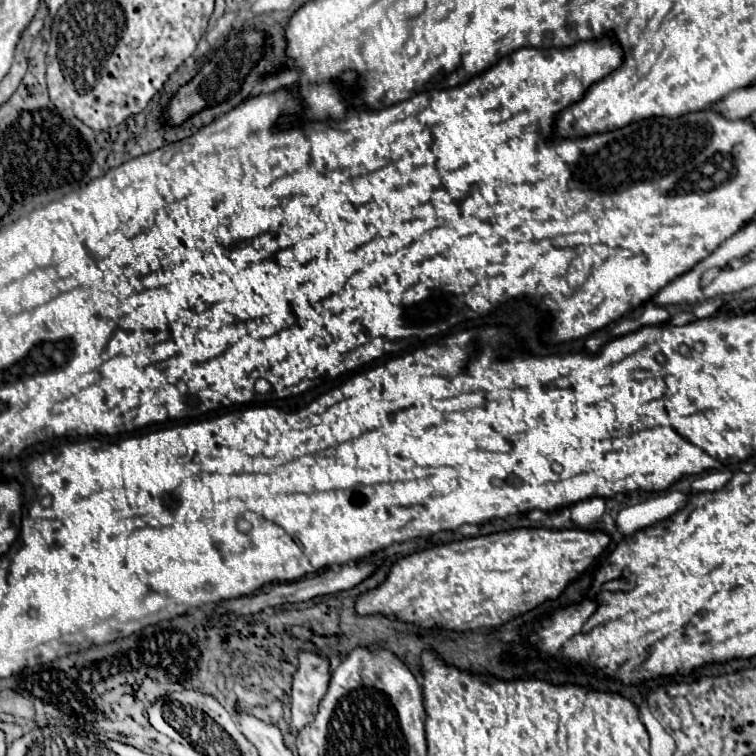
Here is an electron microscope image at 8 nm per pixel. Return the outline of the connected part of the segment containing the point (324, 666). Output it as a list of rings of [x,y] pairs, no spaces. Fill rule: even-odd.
[[[300,653],[300,669],[294,675],[292,685],[292,717],[290,733],[298,733],[306,727],[318,711],[318,701],[324,697],[330,681],[328,659],[318,653]]]

